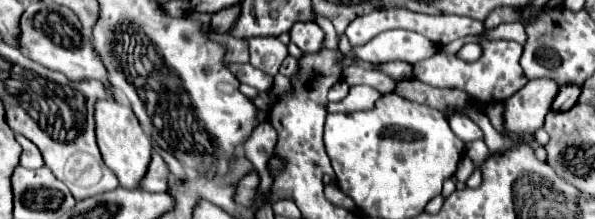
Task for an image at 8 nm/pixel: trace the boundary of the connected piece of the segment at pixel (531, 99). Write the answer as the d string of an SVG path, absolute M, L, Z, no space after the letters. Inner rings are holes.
M533 79L529 81L521 91L517 91L513 97L505 99L505 111L503 111L503 125L509 133L513 135L531 135L537 129L543 127L545 115L551 111L551 101L555 99L559 91L559 85L553 83L551 79Z

